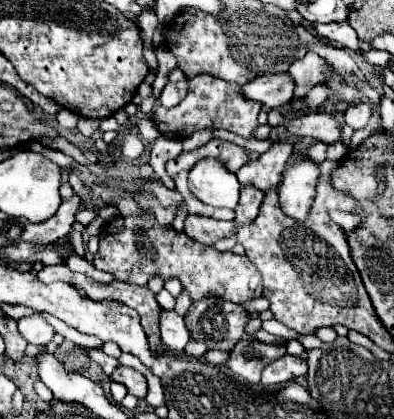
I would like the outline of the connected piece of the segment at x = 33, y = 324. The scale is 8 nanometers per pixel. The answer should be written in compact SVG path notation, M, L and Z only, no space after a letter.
M29 315L19 319L19 331L33 345L47 345L53 339L53 327L45 321L43 315Z

